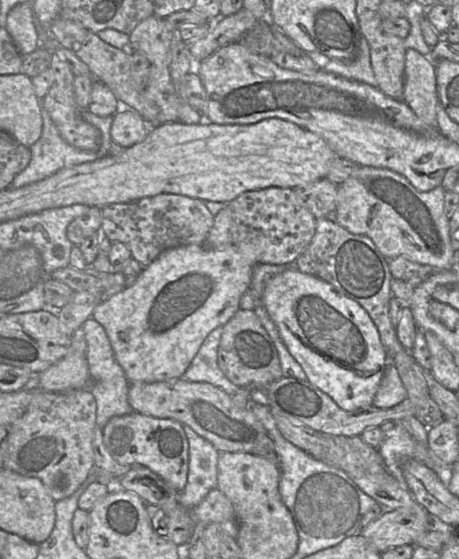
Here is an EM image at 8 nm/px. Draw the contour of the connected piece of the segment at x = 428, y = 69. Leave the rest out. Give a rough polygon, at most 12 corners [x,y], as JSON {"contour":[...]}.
{"contour":[[405,54],[403,101],[437,128],[436,64]]}

